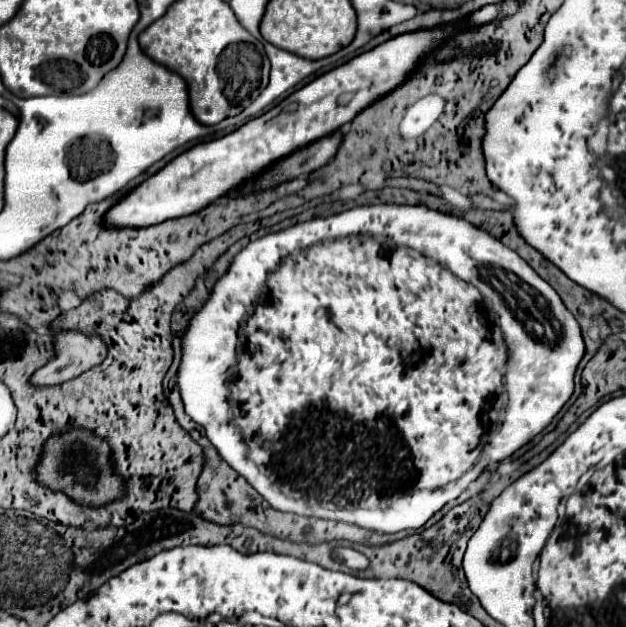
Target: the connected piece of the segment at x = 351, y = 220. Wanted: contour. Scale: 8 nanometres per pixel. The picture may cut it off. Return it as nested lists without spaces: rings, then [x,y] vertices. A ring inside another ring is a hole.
[[[397,203],[359,205],[353,209],[329,215],[329,217],[315,217],[311,221],[297,223],[275,233],[267,233],[265,237],[259,237],[251,241],[247,247],[243,247],[231,261],[229,269],[215,281],[209,299],[205,301],[205,305],[201,305],[201,309],[195,311],[195,315],[189,319],[185,333],[181,335],[181,365],[177,369],[177,387],[185,405],[185,413],[205,429],[207,439],[219,451],[219,455],[241,477],[245,477],[247,483],[251,483],[251,487],[259,495],[263,495],[263,499],[273,509],[283,511],[283,513],[293,513],[293,515],[343,521],[343,523],[357,525],[361,529],[369,529],[377,533],[399,533],[405,529],[421,529],[437,511],[443,509],[443,505],[457,499],[483,473],[483,469],[489,463],[499,463],[511,457],[517,449],[521,449],[535,435],[539,435],[555,419],[561,407],[571,399],[573,389],[575,389],[575,383],[573,383],[575,369],[583,353],[585,353],[585,343],[581,337],[579,323],[575,321],[571,311],[567,311],[563,301],[557,297],[555,289],[547,281],[543,281],[513,249],[507,249],[501,241],[491,237],[491,233],[475,227],[463,217],[441,213],[425,205],[397,205]],[[375,237],[377,239],[387,237],[393,243],[407,245],[407,247],[379,243]],[[253,299],[255,299],[255,305],[251,305],[251,315],[243,317],[247,311],[247,305],[253,303]],[[485,299],[491,301],[491,307],[495,311],[495,321],[489,321],[487,317]],[[235,361],[239,363],[239,377],[235,381],[233,401],[229,403],[227,401],[229,389],[225,383],[225,375],[227,375],[227,369]],[[493,425],[495,425],[493,437],[487,441],[487,431]]]

